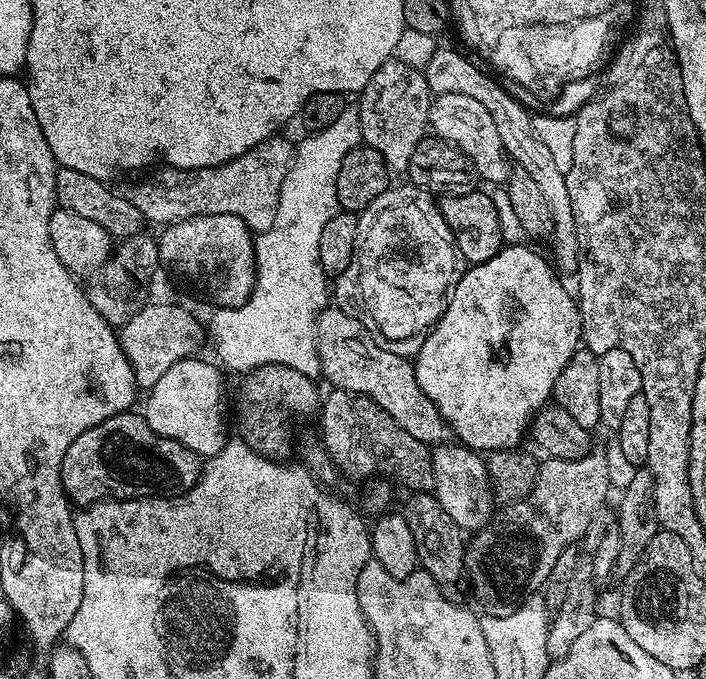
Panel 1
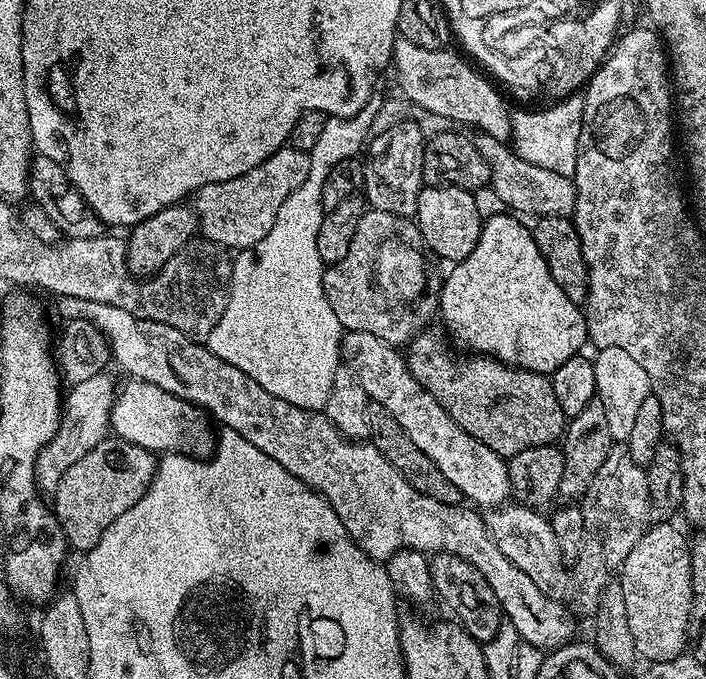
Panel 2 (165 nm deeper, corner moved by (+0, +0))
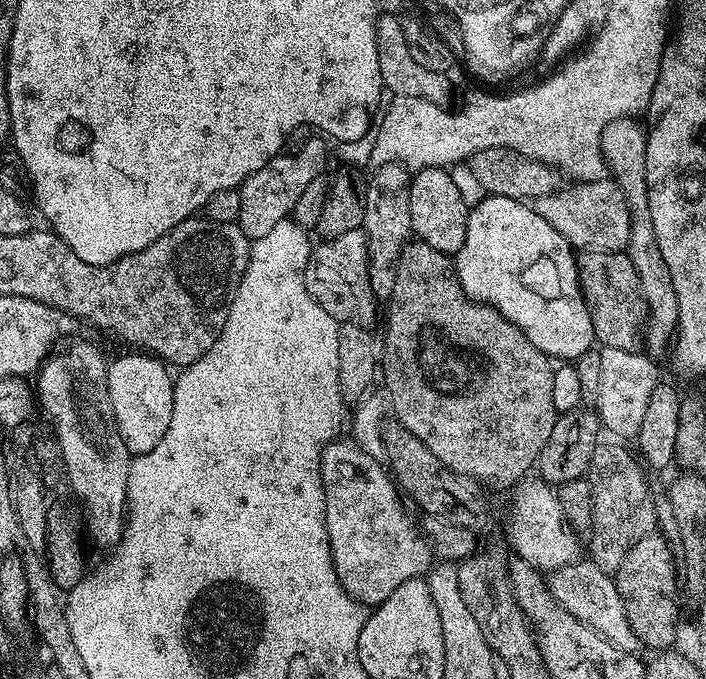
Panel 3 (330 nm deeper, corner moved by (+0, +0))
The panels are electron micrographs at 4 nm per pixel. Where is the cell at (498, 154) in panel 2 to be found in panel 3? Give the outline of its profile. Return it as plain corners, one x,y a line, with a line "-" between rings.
611,179
595,180
589,184
576,182
571,185
573,188
561,186
555,192
546,194
534,202
534,207
562,238
571,242
573,249
580,252
623,252
627,249
628,239
632,233
632,211
628,209
628,199
624,192

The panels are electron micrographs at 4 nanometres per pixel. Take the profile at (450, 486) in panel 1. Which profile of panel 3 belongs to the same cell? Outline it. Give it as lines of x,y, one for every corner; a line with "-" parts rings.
580,558
576,563
568,564
547,577
550,594
574,618
614,642
622,650
639,653
642,645
637,638
624,609
620,592
616,589
615,579
609,573
592,563
591,559

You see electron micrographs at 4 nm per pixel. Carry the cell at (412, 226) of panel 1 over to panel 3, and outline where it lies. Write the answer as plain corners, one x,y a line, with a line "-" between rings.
355,228
348,231
347,234
338,234
338,238
333,240
324,240
320,244
317,243
308,259
308,265
304,271
304,281
310,298
314,298
314,302
318,302
318,306
322,306
322,310
326,310
326,314
333,316
337,322
351,322
365,326
375,325
378,301
370,286
368,247
366,246
363,228

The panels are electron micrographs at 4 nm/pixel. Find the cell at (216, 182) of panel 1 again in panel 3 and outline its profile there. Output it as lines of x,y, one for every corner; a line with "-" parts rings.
313,138
298,150
298,154
281,154
275,156
262,170
250,174
240,185
241,212
238,219
240,228
249,240
254,241
270,234
278,222
289,219
294,210
294,202
302,195
302,190
306,190
306,185
314,182
325,171
328,164
328,144
324,138

